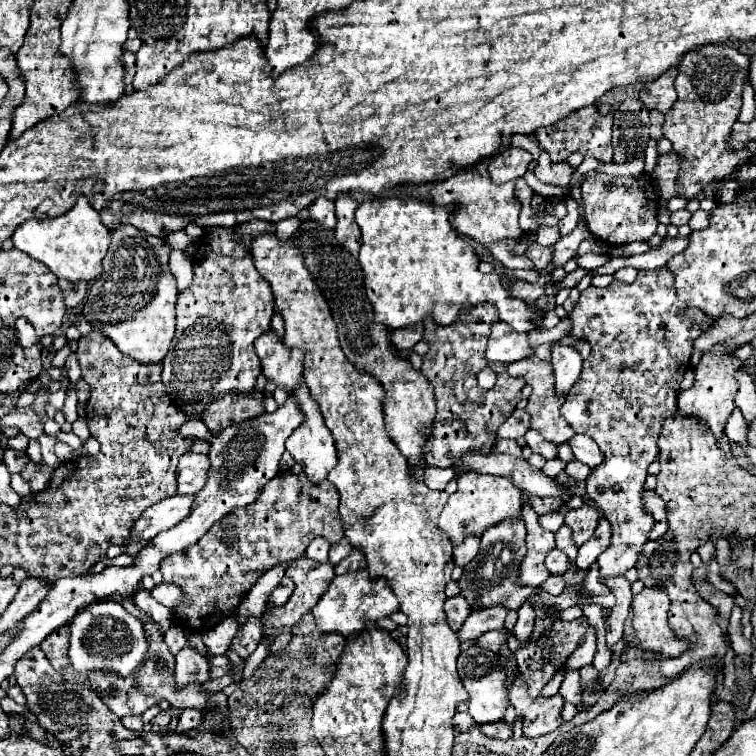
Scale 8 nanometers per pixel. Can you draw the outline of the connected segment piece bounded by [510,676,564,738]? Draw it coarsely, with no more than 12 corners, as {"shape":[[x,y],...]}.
{"shape":[[520,676],[510,702],[524,716],[528,738],[562,724],[560,696],[530,700]]}

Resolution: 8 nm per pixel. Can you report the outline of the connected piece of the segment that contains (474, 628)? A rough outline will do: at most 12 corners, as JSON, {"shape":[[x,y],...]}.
{"shape":[[506,606],[472,610],[458,632],[460,642],[502,630]]}

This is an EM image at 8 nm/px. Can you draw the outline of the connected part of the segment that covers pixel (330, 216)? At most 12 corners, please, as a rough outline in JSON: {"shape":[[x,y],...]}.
{"shape":[[318,198],[310,216],[328,228],[336,226],[334,202]]}

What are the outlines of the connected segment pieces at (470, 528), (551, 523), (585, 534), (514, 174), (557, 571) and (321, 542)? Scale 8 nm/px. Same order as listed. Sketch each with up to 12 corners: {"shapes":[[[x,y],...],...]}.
{"shapes":[[[466,472],[438,524],[456,546],[516,516],[508,478]],[[562,514],[540,516],[540,526],[556,532],[564,524]],[[588,504],[578,510],[562,506],[576,544],[590,540],[600,510]],[[508,148],[490,158],[494,182],[510,182],[528,170],[532,154]],[[554,548],[546,558],[550,574],[560,576],[569,567],[569,558]],[[314,538],[304,556],[318,562],[328,560],[330,542]]]}

